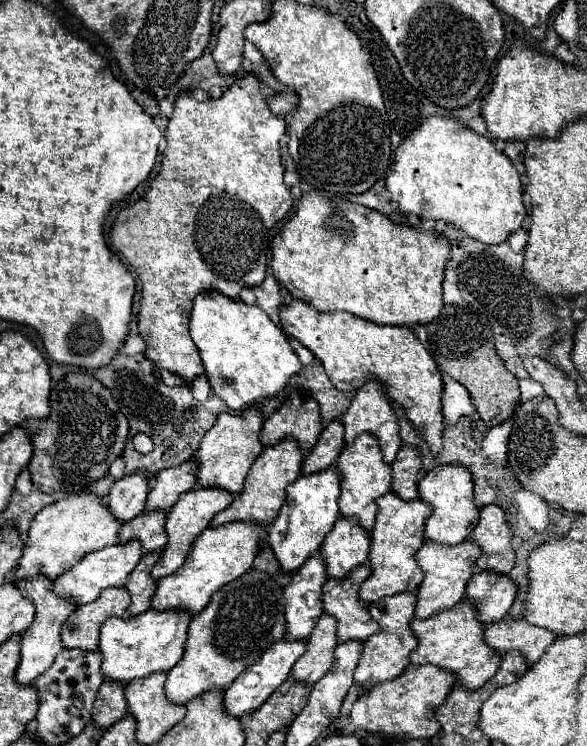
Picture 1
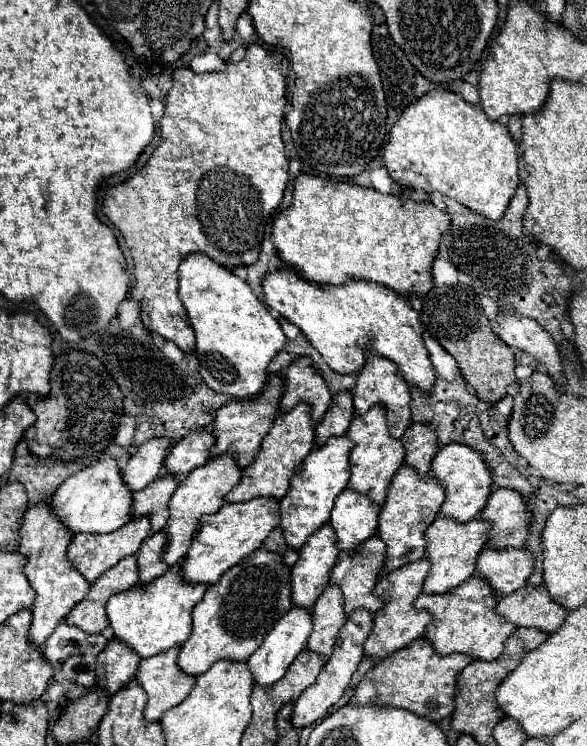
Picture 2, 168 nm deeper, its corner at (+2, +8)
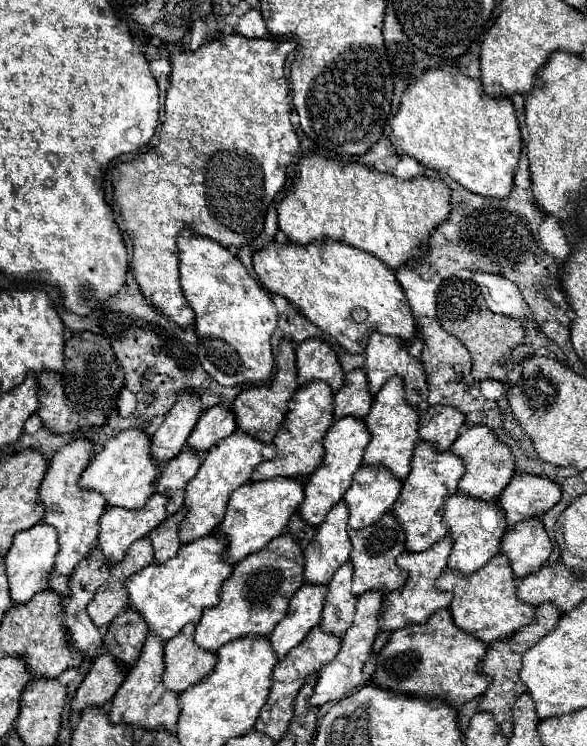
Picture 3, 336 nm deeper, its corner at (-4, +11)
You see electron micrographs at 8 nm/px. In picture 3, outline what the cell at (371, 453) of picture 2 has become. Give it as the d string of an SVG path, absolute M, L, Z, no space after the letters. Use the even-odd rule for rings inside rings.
M399 378L387 380L387 384L375 394L373 404L371 404L371 412L365 420L367 430L371 434L371 442L367 444L365 458L363 458L365 466L383 466L397 480L405 480L405 476L409 474L409 460L411 460L415 444L419 440L417 416L419 416L419 412L411 410L411 406L405 400L403 382Z

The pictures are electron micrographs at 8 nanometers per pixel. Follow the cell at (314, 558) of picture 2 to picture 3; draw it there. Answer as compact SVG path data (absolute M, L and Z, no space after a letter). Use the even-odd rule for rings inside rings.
M339 502L317 528L317 534L305 548L305 572L303 580L313 586L325 586L333 578L335 570L349 560L351 542L347 536L347 506Z

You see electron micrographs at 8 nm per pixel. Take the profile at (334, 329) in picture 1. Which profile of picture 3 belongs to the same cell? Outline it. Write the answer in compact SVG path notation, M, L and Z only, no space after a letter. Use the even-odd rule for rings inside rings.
M333 240L309 246L281 246L273 242L253 256L253 268L269 294L287 298L309 322L349 354L361 354L371 332L395 336L405 344L417 340L419 328L395 272L363 250Z

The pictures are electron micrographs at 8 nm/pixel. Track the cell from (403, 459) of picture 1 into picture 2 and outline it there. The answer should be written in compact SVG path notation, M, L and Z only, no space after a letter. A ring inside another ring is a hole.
M411 423L401 437L405 447L405 463L413 465L419 475L429 475L431 459L439 451L435 427L429 423Z

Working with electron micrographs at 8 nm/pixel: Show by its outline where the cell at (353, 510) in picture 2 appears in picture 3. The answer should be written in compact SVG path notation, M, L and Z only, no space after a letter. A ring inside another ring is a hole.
M361 466L353 476L351 488L343 496L343 502L349 506L349 526L361 530L375 524L375 520L393 508L399 492L401 482L393 480L383 468Z

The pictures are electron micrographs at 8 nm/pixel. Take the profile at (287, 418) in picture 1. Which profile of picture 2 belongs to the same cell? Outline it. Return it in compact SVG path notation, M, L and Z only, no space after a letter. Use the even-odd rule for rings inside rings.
M299 357L287 367L281 411L289 411L289 407L295 407L301 401L311 403L315 421L323 419L331 403L329 387L309 357Z

